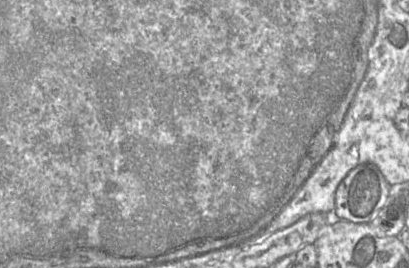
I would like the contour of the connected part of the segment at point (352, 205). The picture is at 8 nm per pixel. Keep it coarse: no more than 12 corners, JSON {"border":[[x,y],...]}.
{"border":[[374,164],[353,168],[335,192],[334,214],[370,223],[390,184]]}

